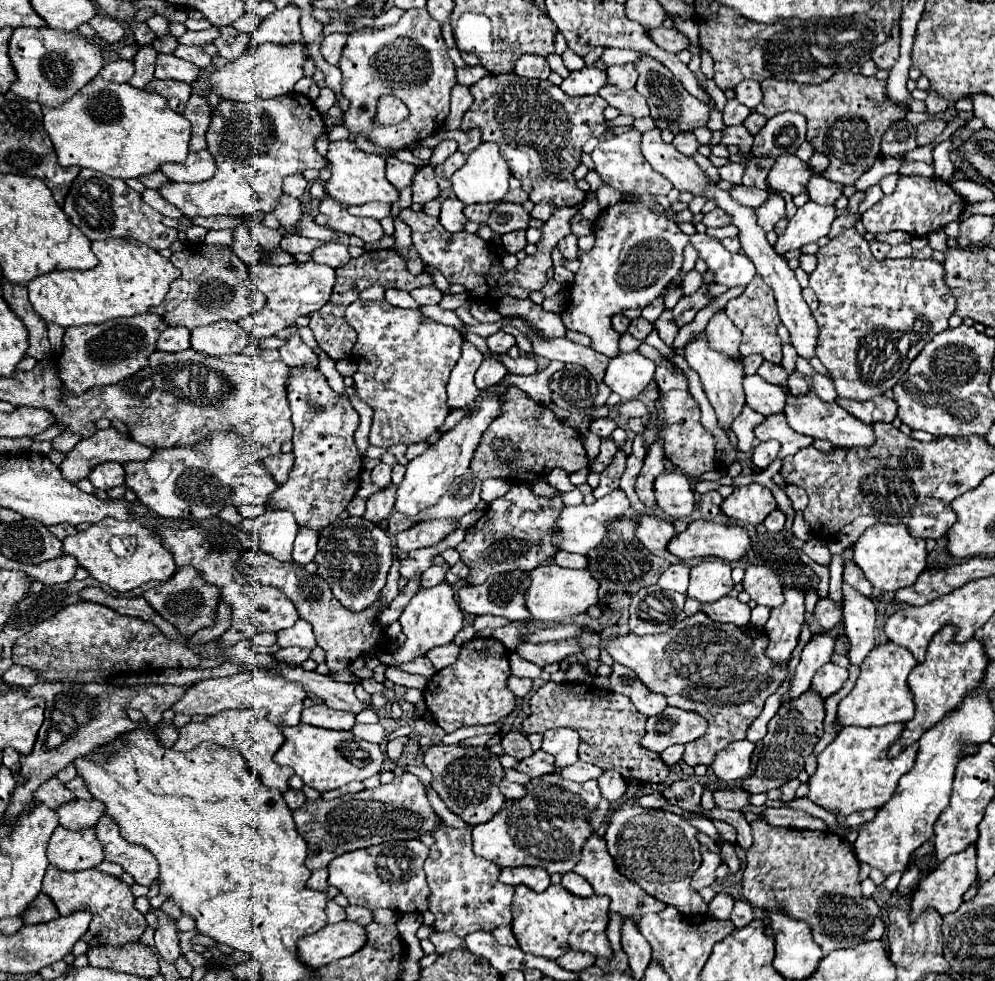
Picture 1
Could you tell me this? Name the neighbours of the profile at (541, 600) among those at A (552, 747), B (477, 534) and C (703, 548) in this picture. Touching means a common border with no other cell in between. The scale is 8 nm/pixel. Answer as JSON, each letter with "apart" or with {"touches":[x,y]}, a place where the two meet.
{"A":"apart","B":{"touches":[539,565]},"C":"apart"}

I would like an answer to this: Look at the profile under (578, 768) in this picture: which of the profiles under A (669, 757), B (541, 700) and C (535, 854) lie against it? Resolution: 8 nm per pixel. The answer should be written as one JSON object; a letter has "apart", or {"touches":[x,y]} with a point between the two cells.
{"A":"apart","B":{"touches":[591,763]},"C":{"touches":[575,781]}}

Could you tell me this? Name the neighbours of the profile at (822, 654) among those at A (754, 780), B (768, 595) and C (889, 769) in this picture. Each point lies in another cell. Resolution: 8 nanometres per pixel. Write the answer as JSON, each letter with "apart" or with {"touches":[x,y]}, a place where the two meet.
{"A":{"touches":[796,698]},"B":"apart","C":"apart"}

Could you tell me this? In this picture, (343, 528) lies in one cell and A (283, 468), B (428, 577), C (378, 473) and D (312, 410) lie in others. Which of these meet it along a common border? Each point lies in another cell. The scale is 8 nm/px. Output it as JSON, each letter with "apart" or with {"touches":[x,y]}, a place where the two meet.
{"A":"apart","B":"apart","C":"apart","D":{"touches":[329,525]}}

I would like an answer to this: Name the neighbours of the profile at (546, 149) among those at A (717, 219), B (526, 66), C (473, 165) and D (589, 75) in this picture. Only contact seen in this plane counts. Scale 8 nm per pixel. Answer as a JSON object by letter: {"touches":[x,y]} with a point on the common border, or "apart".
{"A":"apart","B":{"touches":[529,77]},"C":{"touches":[501,154]},"D":{"touches":[574,95]}}

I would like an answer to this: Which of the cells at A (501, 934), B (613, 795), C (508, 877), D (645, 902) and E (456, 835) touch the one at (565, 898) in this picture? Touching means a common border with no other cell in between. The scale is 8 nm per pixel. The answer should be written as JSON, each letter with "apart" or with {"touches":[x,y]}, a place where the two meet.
{"A":{"touches":[514,935]},"B":"apart","C":{"touches":[532,889]},"D":{"touches":[608,899]},"E":{"touches":[511,905]}}

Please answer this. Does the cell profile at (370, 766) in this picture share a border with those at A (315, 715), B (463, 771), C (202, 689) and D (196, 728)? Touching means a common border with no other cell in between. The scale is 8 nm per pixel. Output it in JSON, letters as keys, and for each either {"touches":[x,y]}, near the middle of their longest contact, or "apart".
{"A":{"touches":[324,728]},"B":"apart","C":{"touches":[291,726]},"D":{"touches":[279,763]}}

